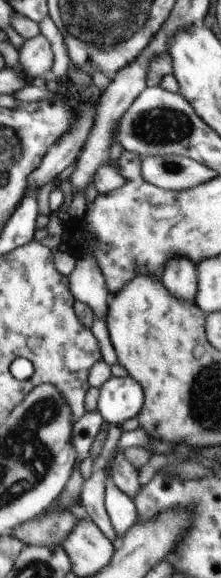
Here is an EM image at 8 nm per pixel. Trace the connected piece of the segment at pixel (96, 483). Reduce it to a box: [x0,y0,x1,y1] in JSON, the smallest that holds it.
[80,426,123,542]

